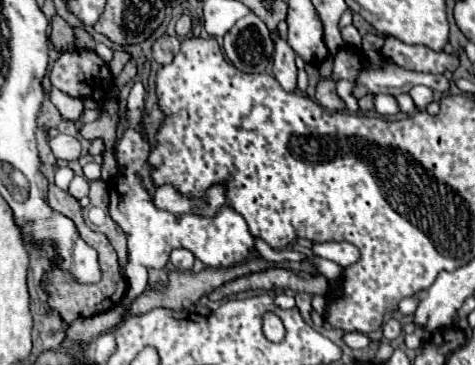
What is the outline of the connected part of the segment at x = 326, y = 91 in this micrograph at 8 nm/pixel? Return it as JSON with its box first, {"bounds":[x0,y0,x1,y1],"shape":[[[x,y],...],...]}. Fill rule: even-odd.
{"bounds":[315,59,345,111],"shape":[[[327,59],[327,61],[321,65],[321,81],[319,81],[319,85],[317,85],[315,99],[317,99],[319,105],[323,105],[325,109],[345,111],[345,103],[343,103],[343,99],[337,95],[335,83],[329,79],[329,73],[331,73],[331,59]]]}

